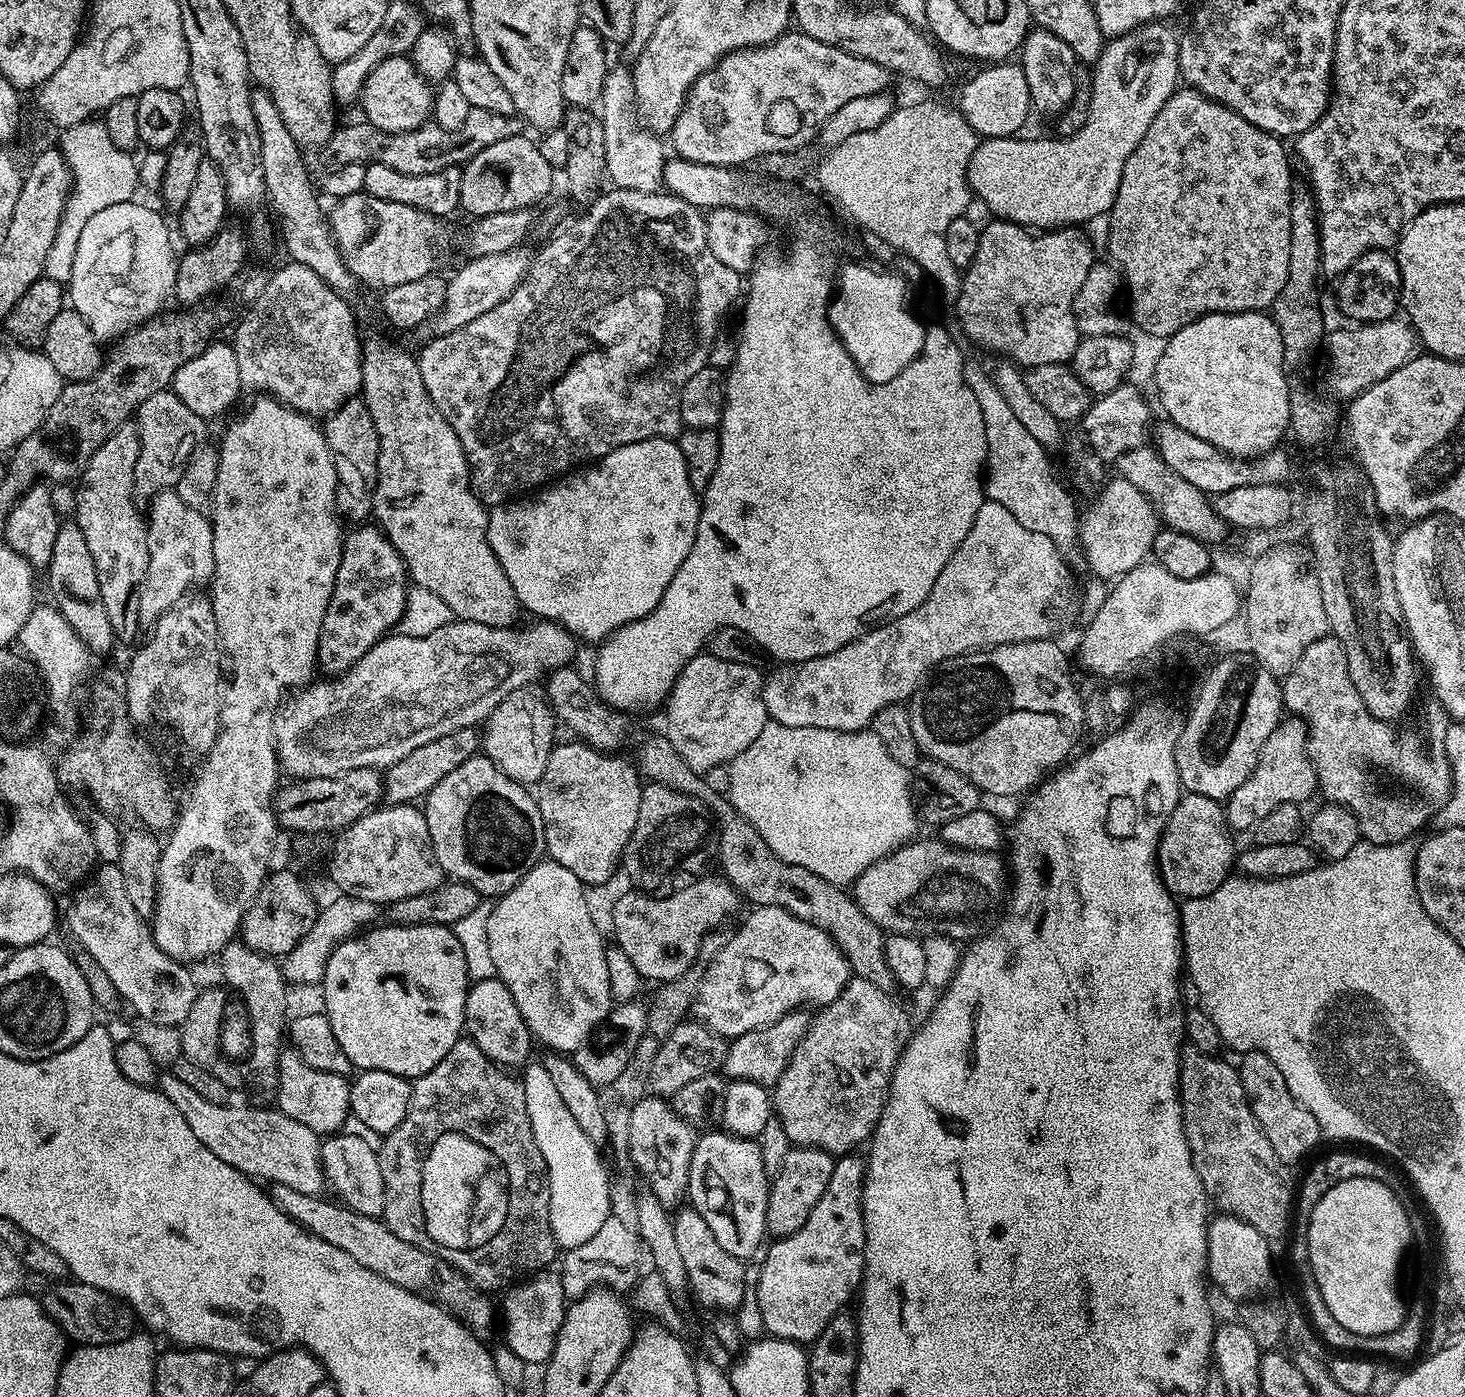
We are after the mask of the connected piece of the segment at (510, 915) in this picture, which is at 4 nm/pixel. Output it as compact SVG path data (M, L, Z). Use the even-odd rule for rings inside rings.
M545 859L529 870L520 881L513 886L505 896L499 897L494 903L493 913L490 914L489 925L487 927L487 941L489 942L490 956L493 958L496 976L514 994L514 1002L518 1002L518 1010L526 1022L526 1026L532 1032L537 1041L540 1040L556 1054L571 1054L578 1049L585 1047L589 1043L588 1035L599 1026L600 1023L609 1019L614 1008L614 1001L610 994L610 974L606 974L606 954L604 953L606 941L600 937L600 932L596 929L596 924L592 921L592 912L588 909L588 900L584 897L586 886L566 866L556 864L553 860Z

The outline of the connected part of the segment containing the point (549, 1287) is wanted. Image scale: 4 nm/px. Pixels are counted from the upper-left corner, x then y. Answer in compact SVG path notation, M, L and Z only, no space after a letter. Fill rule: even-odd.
M541 1270L533 1272L527 1278L513 1283L503 1293L504 1296L504 1336L507 1344L526 1366L543 1366L548 1363L562 1326L566 1297L562 1290L562 1278L559 1271Z

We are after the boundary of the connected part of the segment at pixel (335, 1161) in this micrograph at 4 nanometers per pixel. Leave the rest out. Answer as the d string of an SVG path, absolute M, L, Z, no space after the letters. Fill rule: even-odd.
M332 1134L321 1143L320 1161L324 1167L324 1179L329 1189L333 1188L340 1197L339 1203L353 1208L363 1216L383 1217L386 1206L386 1190L382 1182L380 1157L377 1149L360 1136Z

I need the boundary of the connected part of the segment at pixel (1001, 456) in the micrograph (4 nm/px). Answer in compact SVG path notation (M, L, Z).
M950 318L949 320L945 321L944 327L947 333L954 338L954 344L959 353L965 356L962 376L966 381L966 386L970 387L974 398L977 399L978 408L982 413L983 426L985 427L986 446L988 447L988 459L986 461L987 499L1002 502L1002 506L1006 506L1006 510L1010 510L1010 514L1014 514L1014 518L1018 518L1018 522L1022 522L1022 526L1026 526L1026 530L1034 530L1034 534L1046 534L1046 538L1050 538L1054 542L1056 549L1065 558L1072 558L1072 555L1077 555L1078 552L1078 537L1082 519L1081 513L1079 511L1076 513L1077 497L1067 487L1064 489L1060 485L1058 477L1052 476L1051 470L1048 469L1049 453L1044 451L1040 443L1027 432L1022 422L1014 416L1010 406L1007 405L1006 400L999 393L998 386L994 385L989 369L986 366L984 368L981 360L971 354L971 350L974 350L974 345L969 336L962 330L959 320L955 318Z

